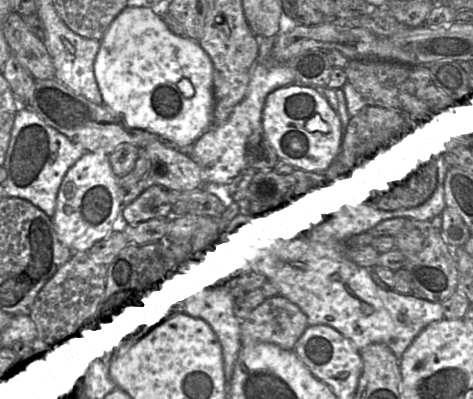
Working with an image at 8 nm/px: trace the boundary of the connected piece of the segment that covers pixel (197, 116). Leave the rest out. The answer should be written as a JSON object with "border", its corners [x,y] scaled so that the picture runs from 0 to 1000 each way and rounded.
{"border":[[[268,15],[243,43],[211,100],[211,118],[199,153],[199,188],[218,246],[218,261],[256,288],[275,318],[334,336],[376,366],[408,366],[421,343],[448,321],[448,283],[455,258],[450,180],[448,150],[419,103],[366,85],[349,60],[342,40],[330,35],[319,18],[311,15]]]}

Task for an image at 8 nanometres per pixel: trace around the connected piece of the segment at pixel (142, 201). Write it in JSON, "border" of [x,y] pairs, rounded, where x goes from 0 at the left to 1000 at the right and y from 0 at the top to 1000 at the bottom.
{"border":[[[338,464],[313,469],[281,509],[258,521],[271,564],[315,551],[364,556],[376,539],[355,496],[355,476]]]}

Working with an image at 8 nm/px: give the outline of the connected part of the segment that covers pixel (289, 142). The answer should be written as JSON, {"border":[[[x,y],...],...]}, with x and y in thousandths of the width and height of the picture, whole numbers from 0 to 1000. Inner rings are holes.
{"border":[[[615,211],[575,228],[562,246],[554,281],[554,326],[590,406],[607,409],[649,436],[649,446],[681,449],[687,431],[712,398],[725,351],[725,326],[715,286],[689,246],[664,221]]]}

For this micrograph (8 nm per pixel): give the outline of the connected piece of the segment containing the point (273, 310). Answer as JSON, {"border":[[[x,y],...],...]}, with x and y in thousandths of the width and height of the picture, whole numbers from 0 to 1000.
{"border":[[[590,734],[562,744],[526,789],[507,805],[507,857],[516,862],[577,860],[598,875],[619,877],[628,852],[651,817],[641,779],[609,744]]]}

